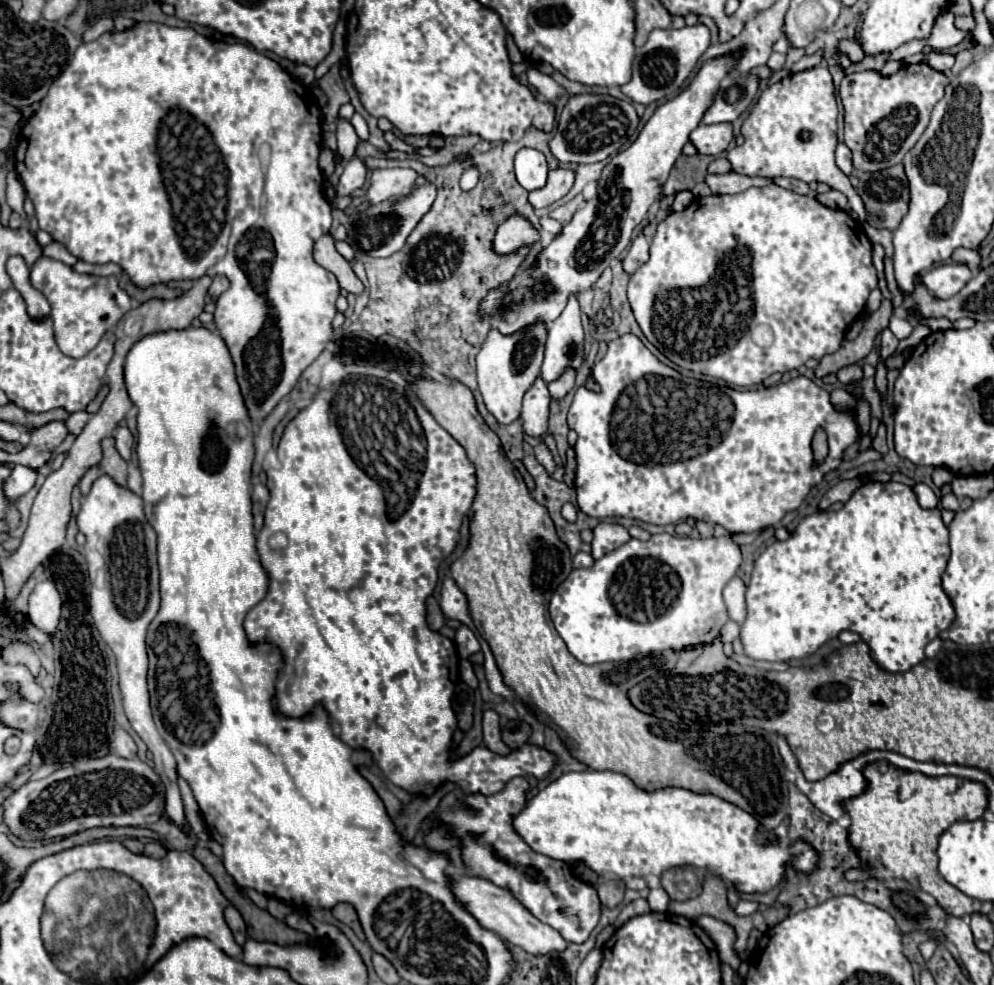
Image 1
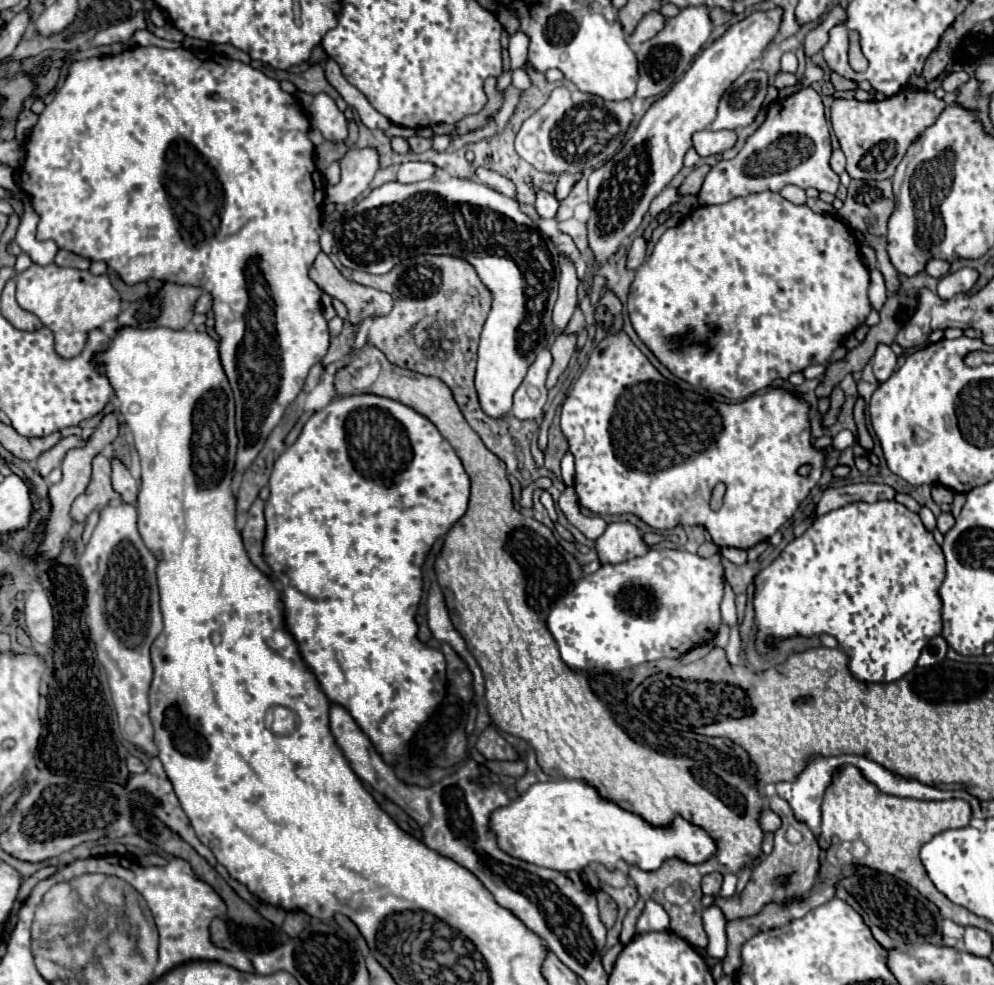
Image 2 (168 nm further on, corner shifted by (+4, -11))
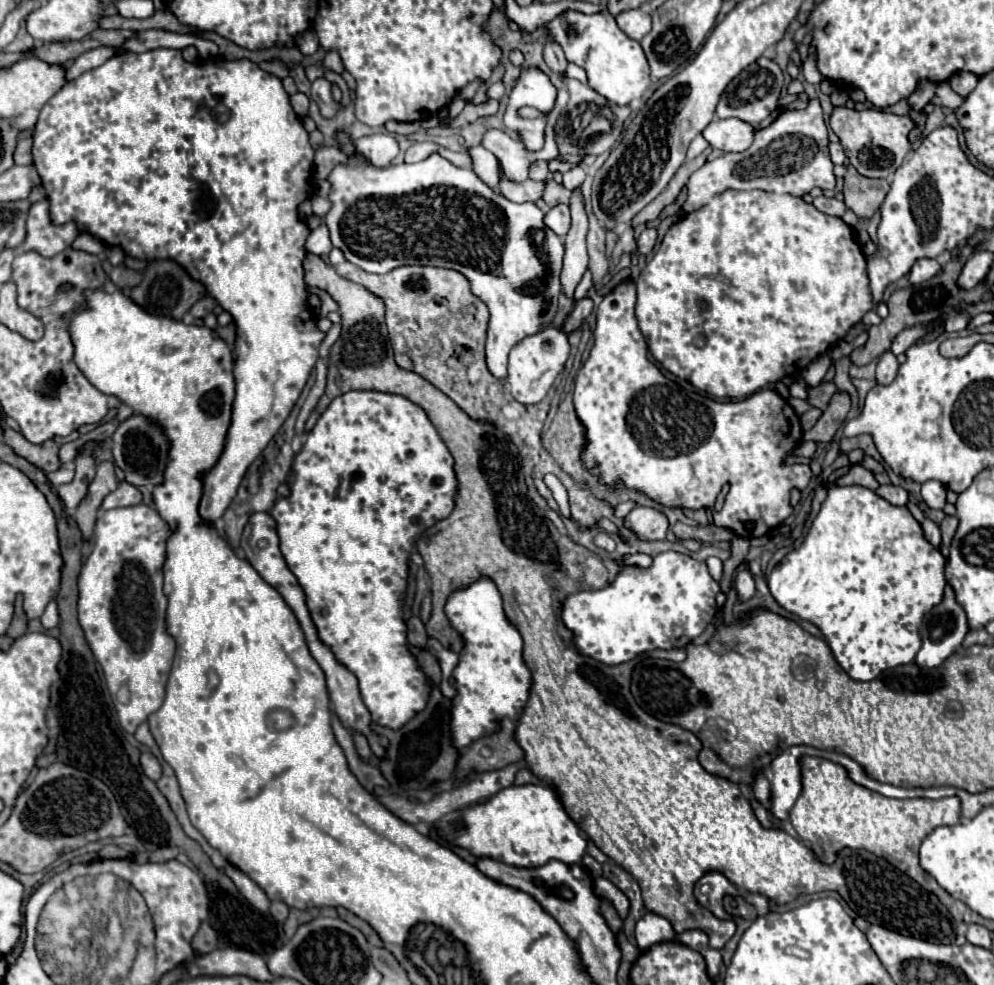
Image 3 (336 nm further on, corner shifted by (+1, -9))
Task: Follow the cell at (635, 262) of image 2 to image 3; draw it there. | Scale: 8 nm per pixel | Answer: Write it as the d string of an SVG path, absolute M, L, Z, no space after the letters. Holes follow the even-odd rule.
M647 227L647 229L639 235L639 239L637 239L637 251L643 253L643 255L651 253L653 247L655 247L655 241L657 241L657 229L649 229L649 227Z

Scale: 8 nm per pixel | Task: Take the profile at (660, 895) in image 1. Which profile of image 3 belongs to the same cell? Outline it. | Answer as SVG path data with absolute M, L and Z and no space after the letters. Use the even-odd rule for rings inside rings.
M647 913L645 917L641 917L641 921L637 921L635 939L637 939L639 949L647 951L651 945L673 941L675 931L665 917L655 915L655 913Z

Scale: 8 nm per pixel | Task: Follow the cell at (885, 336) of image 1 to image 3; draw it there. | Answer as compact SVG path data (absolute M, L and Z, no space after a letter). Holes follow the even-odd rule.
M891 351L883 353L881 359L879 359L879 363L877 363L877 383L879 385L893 383L893 379L897 377L897 369L899 369L897 357Z

